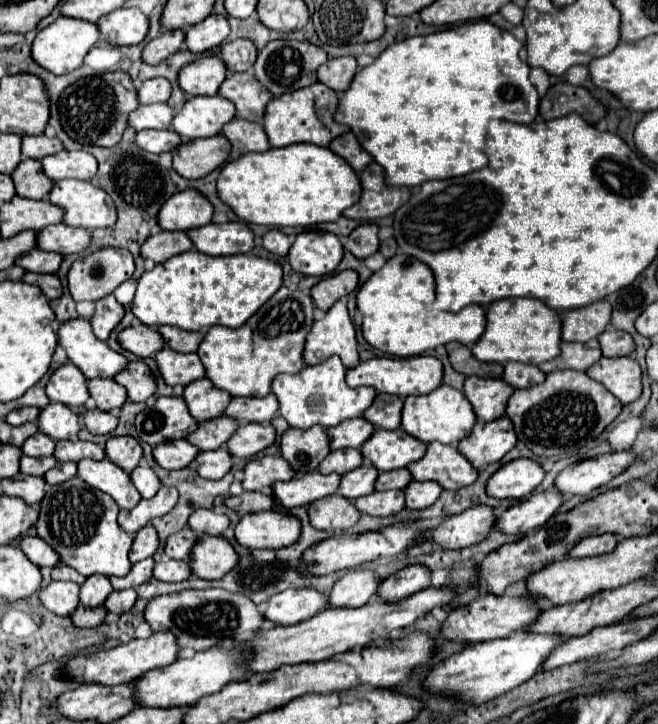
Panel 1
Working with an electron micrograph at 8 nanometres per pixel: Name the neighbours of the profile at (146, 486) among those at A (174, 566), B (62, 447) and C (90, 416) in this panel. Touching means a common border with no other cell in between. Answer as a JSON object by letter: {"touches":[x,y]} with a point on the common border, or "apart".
{"A":"apart","B":"apart","C":"apart"}

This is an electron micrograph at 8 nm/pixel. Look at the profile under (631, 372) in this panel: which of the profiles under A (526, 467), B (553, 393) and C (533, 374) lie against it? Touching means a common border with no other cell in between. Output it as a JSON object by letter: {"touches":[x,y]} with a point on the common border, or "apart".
{"A":"apart","B":{"touches":[605,387]},"C":"apart"}

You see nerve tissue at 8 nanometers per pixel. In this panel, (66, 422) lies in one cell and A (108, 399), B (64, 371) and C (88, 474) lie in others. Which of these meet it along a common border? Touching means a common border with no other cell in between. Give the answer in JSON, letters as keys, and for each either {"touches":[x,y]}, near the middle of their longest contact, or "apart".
{"A":"apart","B":{"touches":[64,404]},"C":"apart"}

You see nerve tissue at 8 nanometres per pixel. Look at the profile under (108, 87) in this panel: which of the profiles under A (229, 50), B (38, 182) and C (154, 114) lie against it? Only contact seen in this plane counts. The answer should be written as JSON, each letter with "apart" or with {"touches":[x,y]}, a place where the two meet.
{"A":"apart","B":"apart","C":{"touches":[130,113]}}

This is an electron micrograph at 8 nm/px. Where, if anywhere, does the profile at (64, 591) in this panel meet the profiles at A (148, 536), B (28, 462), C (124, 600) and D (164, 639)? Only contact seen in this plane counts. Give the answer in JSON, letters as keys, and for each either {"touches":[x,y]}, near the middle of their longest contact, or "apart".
{"A":"apart","B":"apart","C":"apart","D":"apart"}

